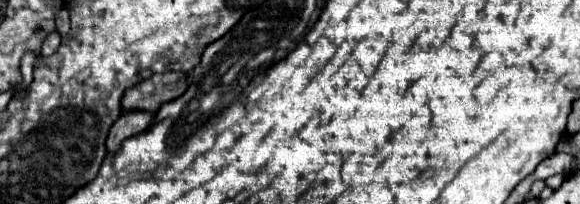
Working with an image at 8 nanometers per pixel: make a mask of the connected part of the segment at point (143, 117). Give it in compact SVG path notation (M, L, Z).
M128 111L128 113L122 113L118 117L118 121L110 129L110 135L108 135L108 141L106 141L108 151L110 153L118 151L124 139L134 137L134 135L142 133L144 129L148 129L152 119L154 119L154 113L148 113L148 111Z

